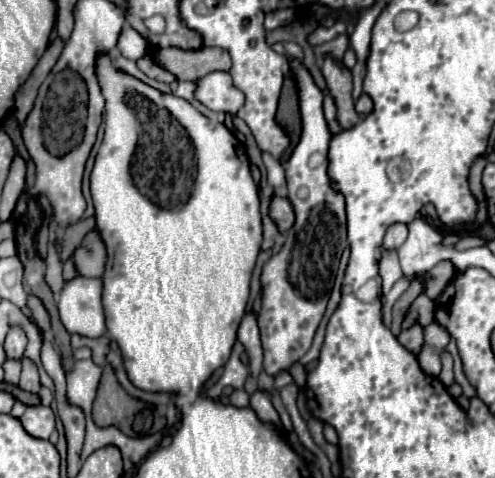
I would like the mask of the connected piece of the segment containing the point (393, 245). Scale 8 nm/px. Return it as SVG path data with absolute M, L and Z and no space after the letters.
M400 222L388 226L386 236L384 236L384 248L396 250L398 246L402 246L402 242L406 240L406 230L408 230L406 224L400 224Z

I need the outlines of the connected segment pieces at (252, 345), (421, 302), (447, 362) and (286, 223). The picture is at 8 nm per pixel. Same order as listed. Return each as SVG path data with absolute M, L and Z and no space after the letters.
M246 314L240 330L238 330L238 340L244 344L246 354L248 354L248 368L250 368L250 376L258 378L260 370L262 370L262 344L260 344L260 330L256 324L256 316Z
M422 282L422 292L416 296L410 310L404 314L402 328L410 328L414 322L420 322L422 326L428 326L434 320L434 302L426 296L426 282Z
M442 350L442 374L438 376L440 380L442 380L442 384L444 386L450 386L452 382L454 382L454 374L452 374L452 356L446 352L446 350Z
M272 196L268 214L274 220L274 224L278 226L278 232L286 232L294 224L294 210L292 210L290 202L286 198L282 198L282 196Z

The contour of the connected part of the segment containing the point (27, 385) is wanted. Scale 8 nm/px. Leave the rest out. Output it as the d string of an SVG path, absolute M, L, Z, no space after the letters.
M22 364L22 376L20 376L18 386L22 390L28 390L28 392L40 390L40 380L36 376L36 364Z

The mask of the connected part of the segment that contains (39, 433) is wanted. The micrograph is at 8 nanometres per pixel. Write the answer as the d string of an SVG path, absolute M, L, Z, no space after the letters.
M28 406L26 412L20 418L24 430L34 436L34 438L42 438L48 440L52 430L54 430L54 412L50 406Z

